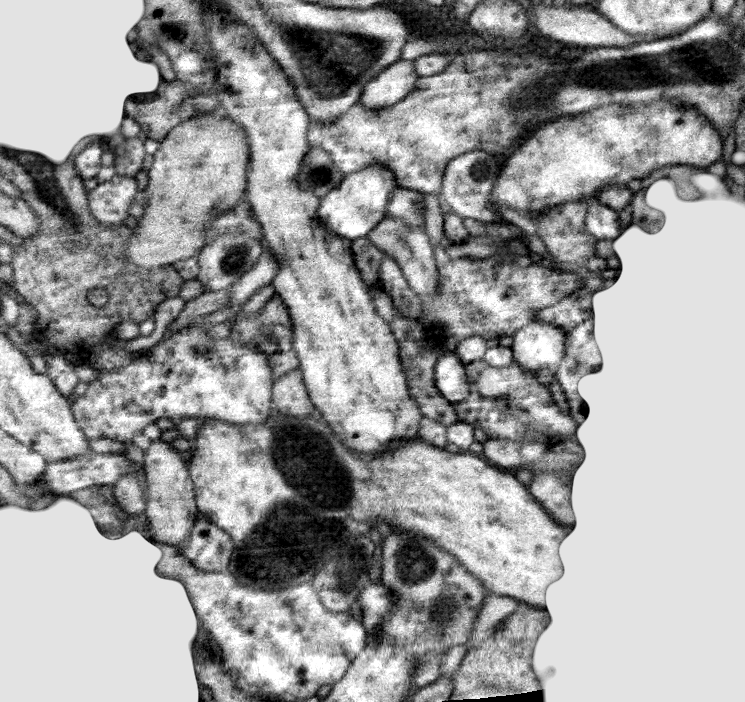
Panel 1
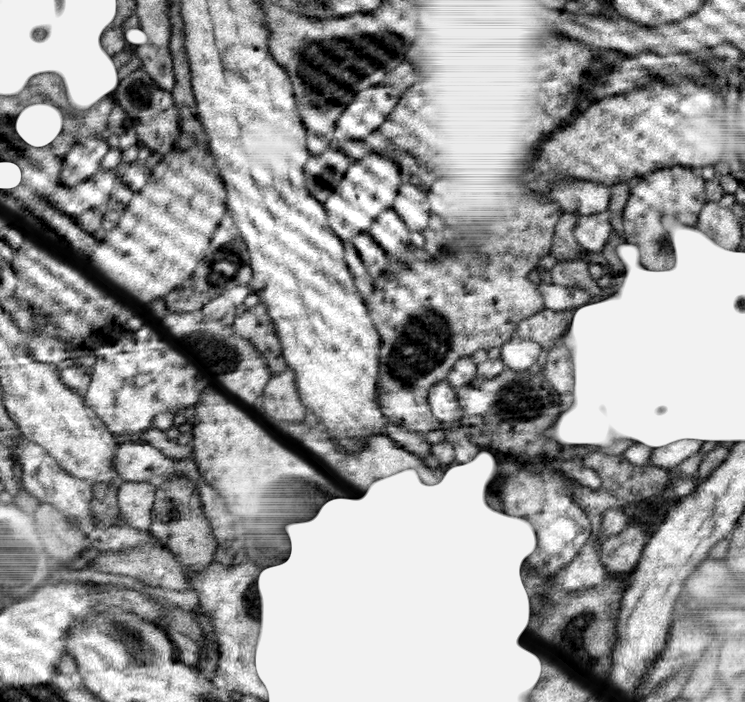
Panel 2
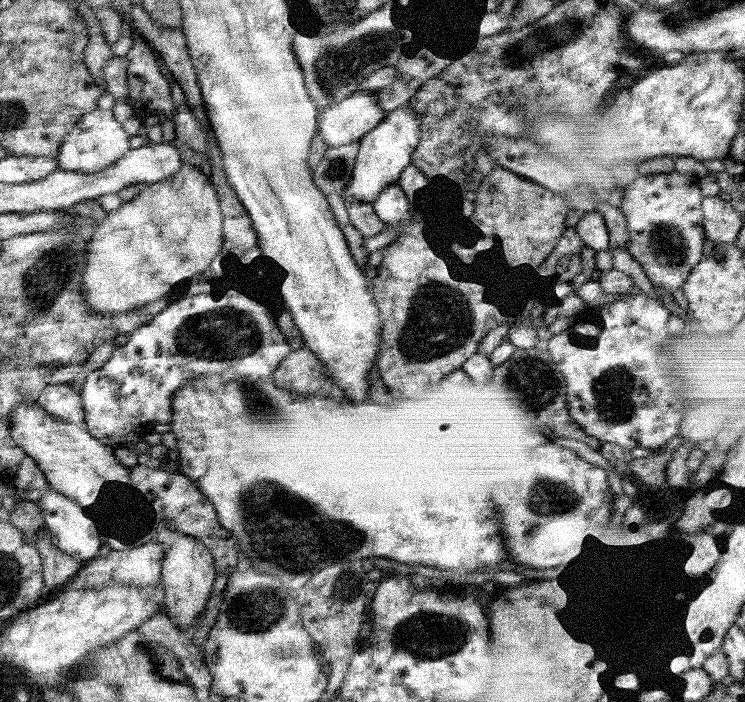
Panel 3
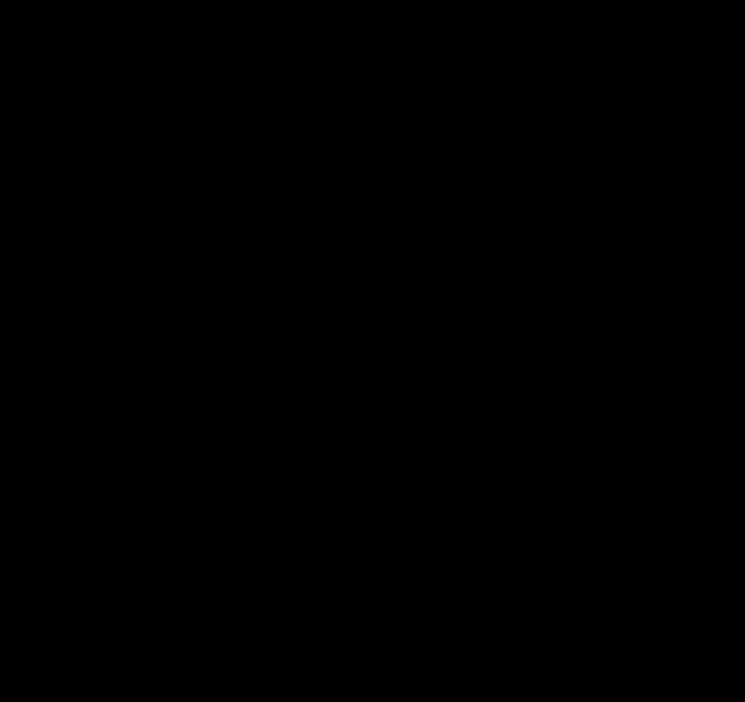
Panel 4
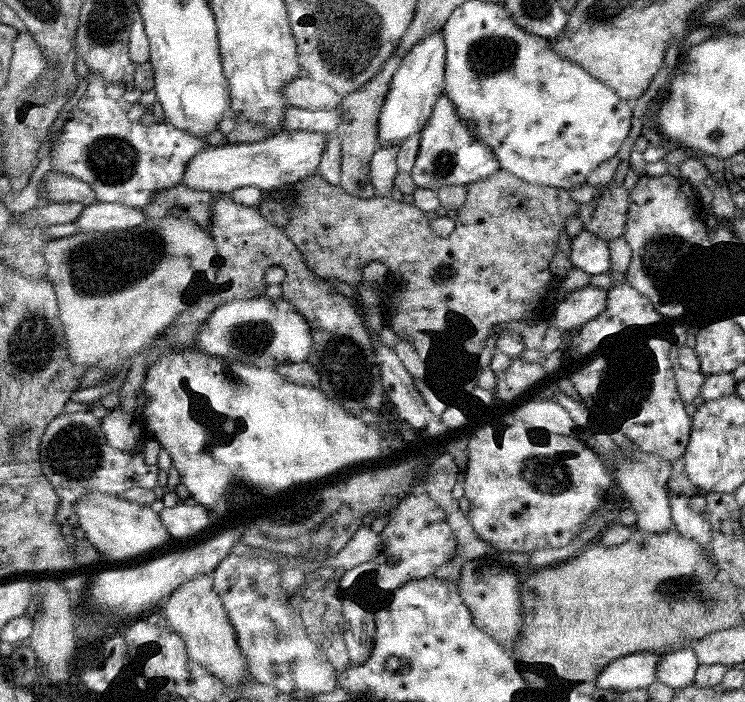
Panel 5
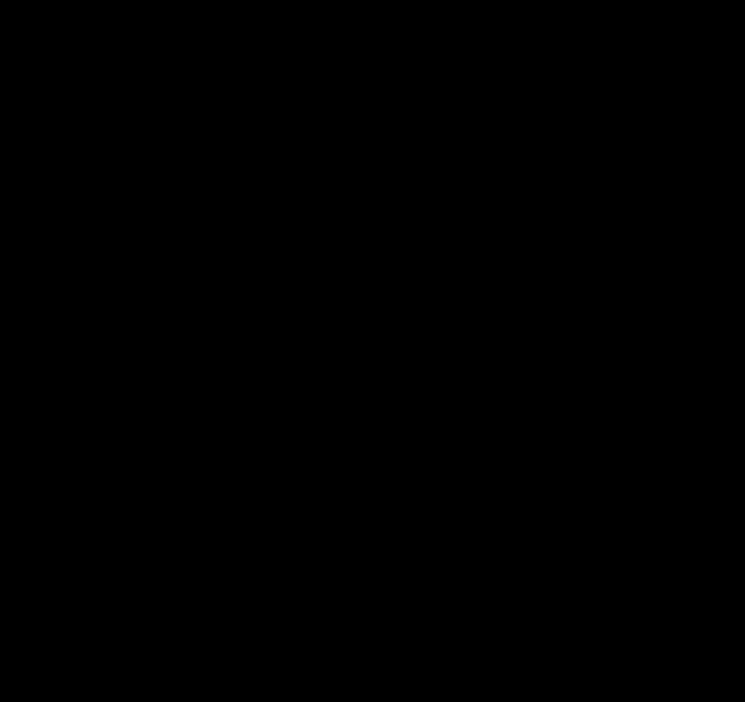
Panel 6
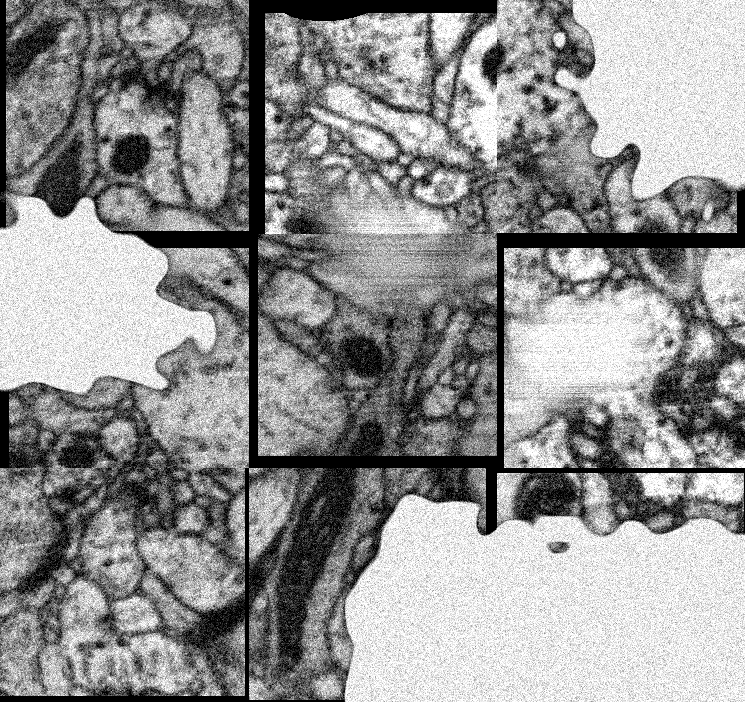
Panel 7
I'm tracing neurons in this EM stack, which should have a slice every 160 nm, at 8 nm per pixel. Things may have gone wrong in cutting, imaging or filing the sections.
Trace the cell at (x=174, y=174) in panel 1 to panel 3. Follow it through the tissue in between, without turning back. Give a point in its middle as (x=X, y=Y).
(x=165, y=240)

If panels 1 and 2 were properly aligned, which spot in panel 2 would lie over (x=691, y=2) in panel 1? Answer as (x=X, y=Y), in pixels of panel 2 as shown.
(x=690, y=3)

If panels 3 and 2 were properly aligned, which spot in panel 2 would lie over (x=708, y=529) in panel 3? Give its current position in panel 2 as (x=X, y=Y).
(x=696, y=544)

